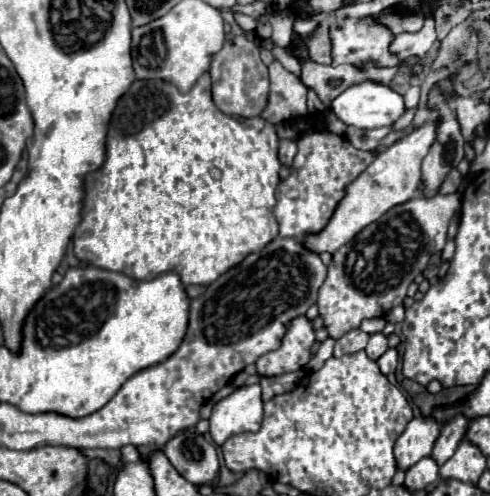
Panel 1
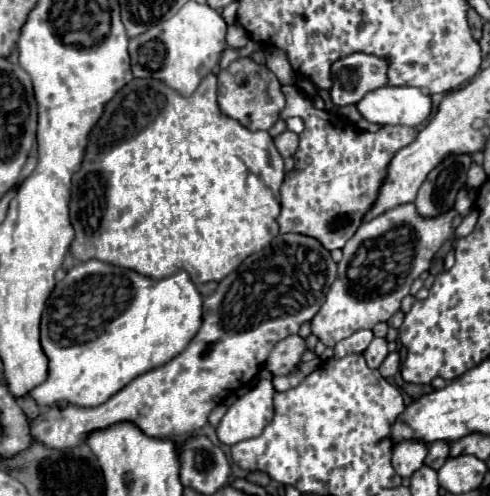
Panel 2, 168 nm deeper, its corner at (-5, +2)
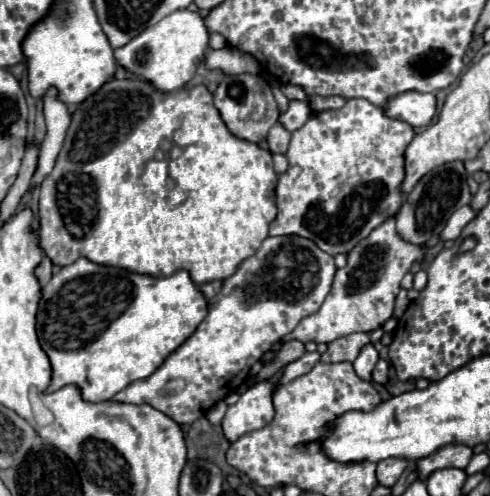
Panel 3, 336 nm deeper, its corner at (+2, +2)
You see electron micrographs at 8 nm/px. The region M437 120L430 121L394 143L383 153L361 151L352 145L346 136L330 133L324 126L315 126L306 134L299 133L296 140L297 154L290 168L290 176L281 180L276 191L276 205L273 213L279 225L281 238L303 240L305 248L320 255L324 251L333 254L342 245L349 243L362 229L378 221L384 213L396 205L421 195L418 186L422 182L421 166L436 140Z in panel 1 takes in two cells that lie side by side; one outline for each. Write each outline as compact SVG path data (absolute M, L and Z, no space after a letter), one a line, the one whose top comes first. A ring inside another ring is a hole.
M435 119L415 128L410 135L406 135L383 153L377 154L366 170L345 187L345 195L338 202L324 229L318 234L306 235L303 238L305 248L309 248L309 251L318 256L324 251L333 254L339 247L354 239L370 223L378 221L389 209L421 195L418 190L422 182L421 166L432 142L436 140L436 124Z
M315 126L306 134L299 133L290 176L281 180L277 187L273 213L281 238L303 240L306 235L322 231L344 197L345 187L361 175L377 156L376 152L357 149L346 136L334 135L324 126L320 126L321 129L318 127Z

